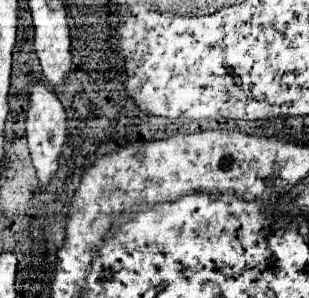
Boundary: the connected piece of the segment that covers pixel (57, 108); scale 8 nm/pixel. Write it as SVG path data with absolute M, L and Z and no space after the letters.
M33 84L29 88L31 94L31 104L29 104L29 112L27 112L27 124L25 124L25 132L27 132L27 142L29 142L29 152L33 158L33 166L37 170L37 178L41 188L45 188L51 178L57 174L59 170L59 158L61 158L61 150L67 142L67 116L65 110L59 102L59 98L55 96L55 92L51 92L45 84Z

